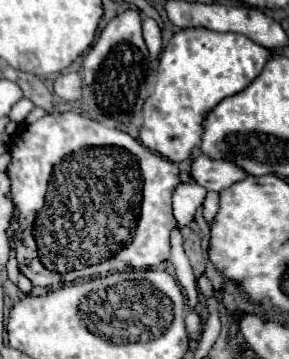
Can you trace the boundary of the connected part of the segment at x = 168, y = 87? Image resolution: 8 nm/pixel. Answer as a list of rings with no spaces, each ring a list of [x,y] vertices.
[[[205,28],[177,32],[159,56],[157,84],[143,106],[143,126],[139,128],[145,148],[181,162],[199,146],[201,118],[223,98],[249,86],[271,60],[271,50],[255,44],[243,34],[219,34]]]

